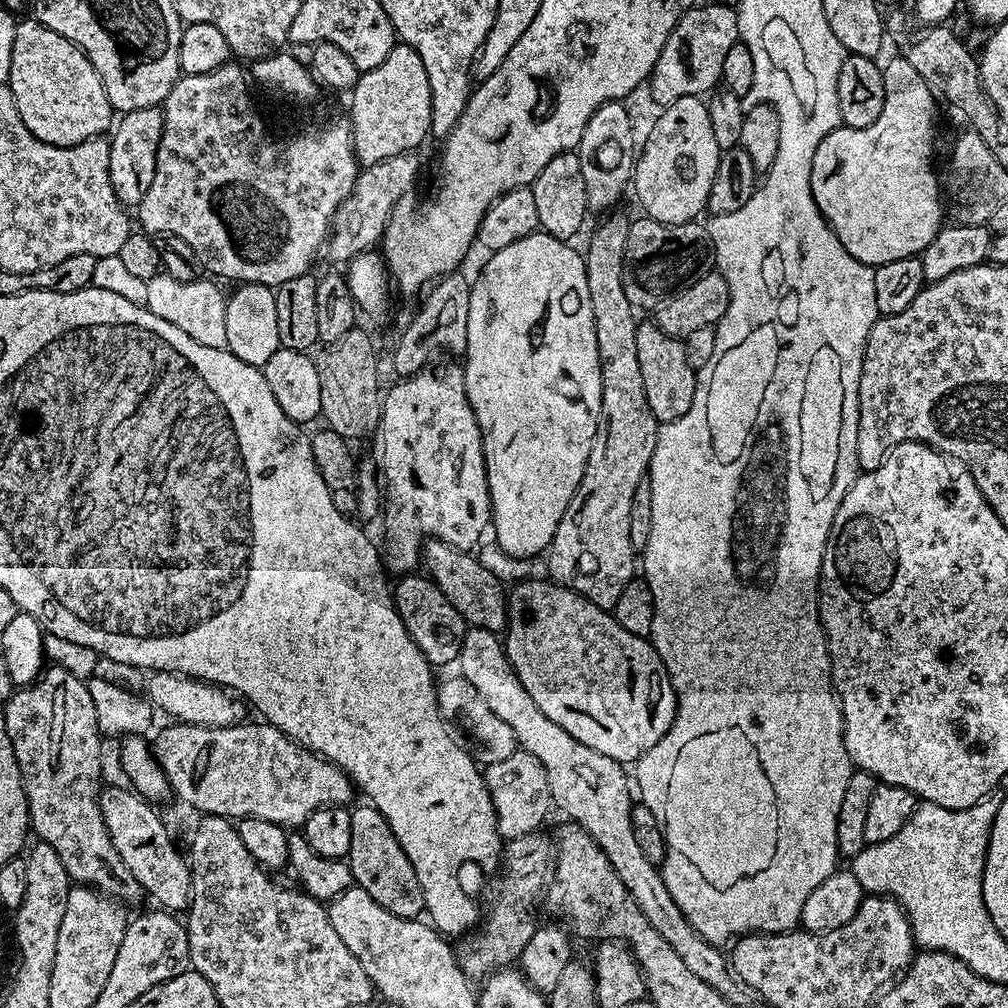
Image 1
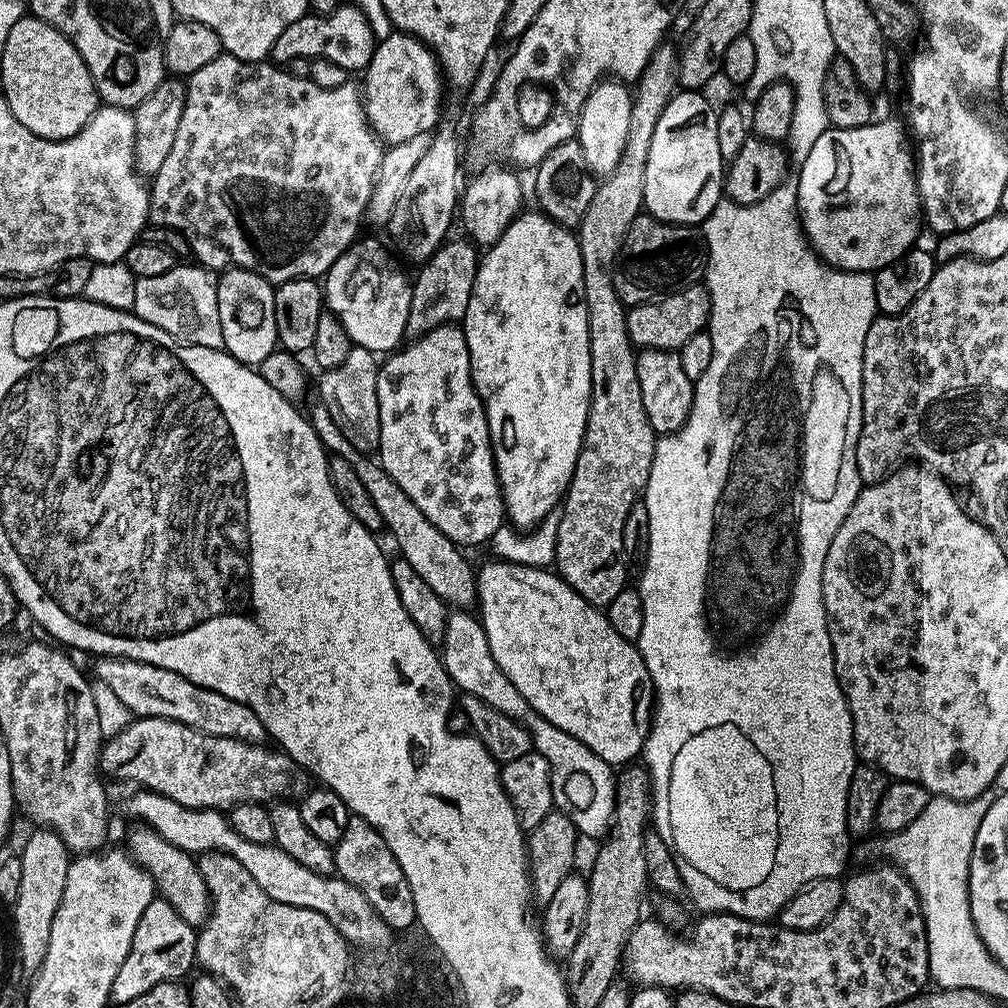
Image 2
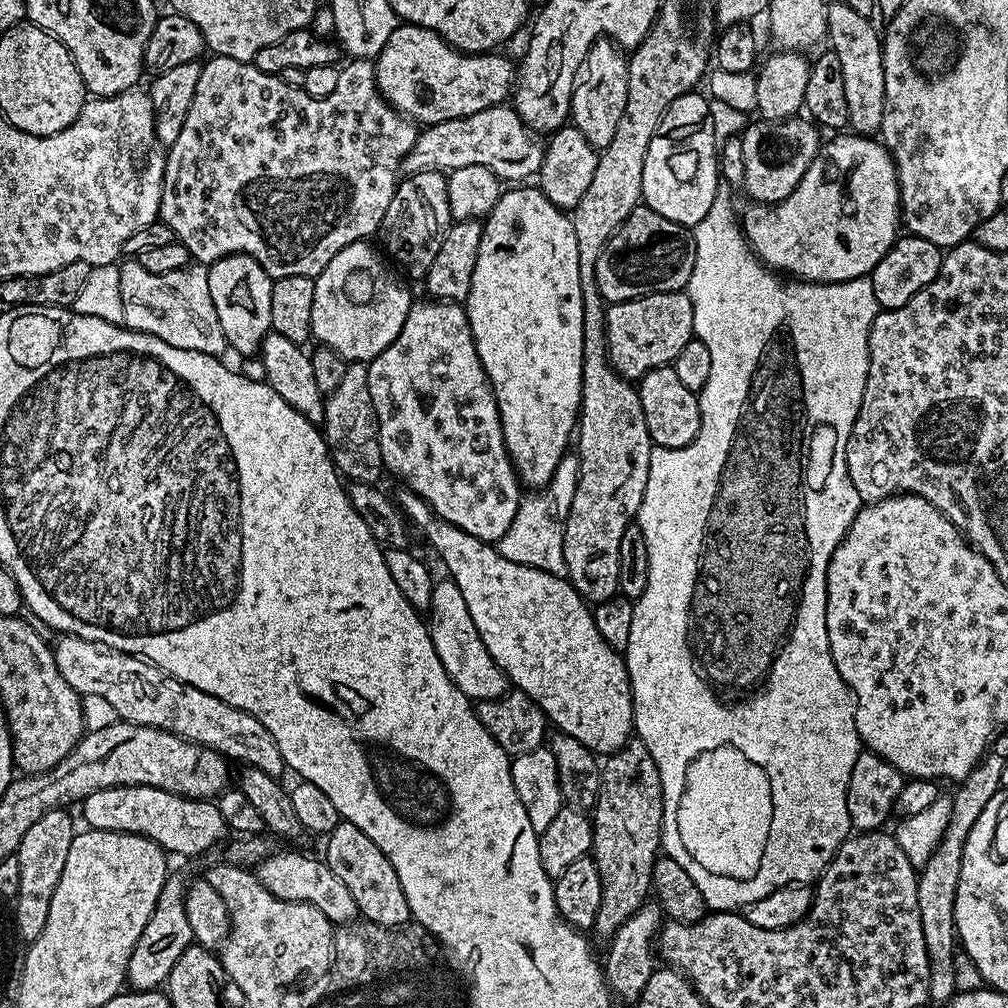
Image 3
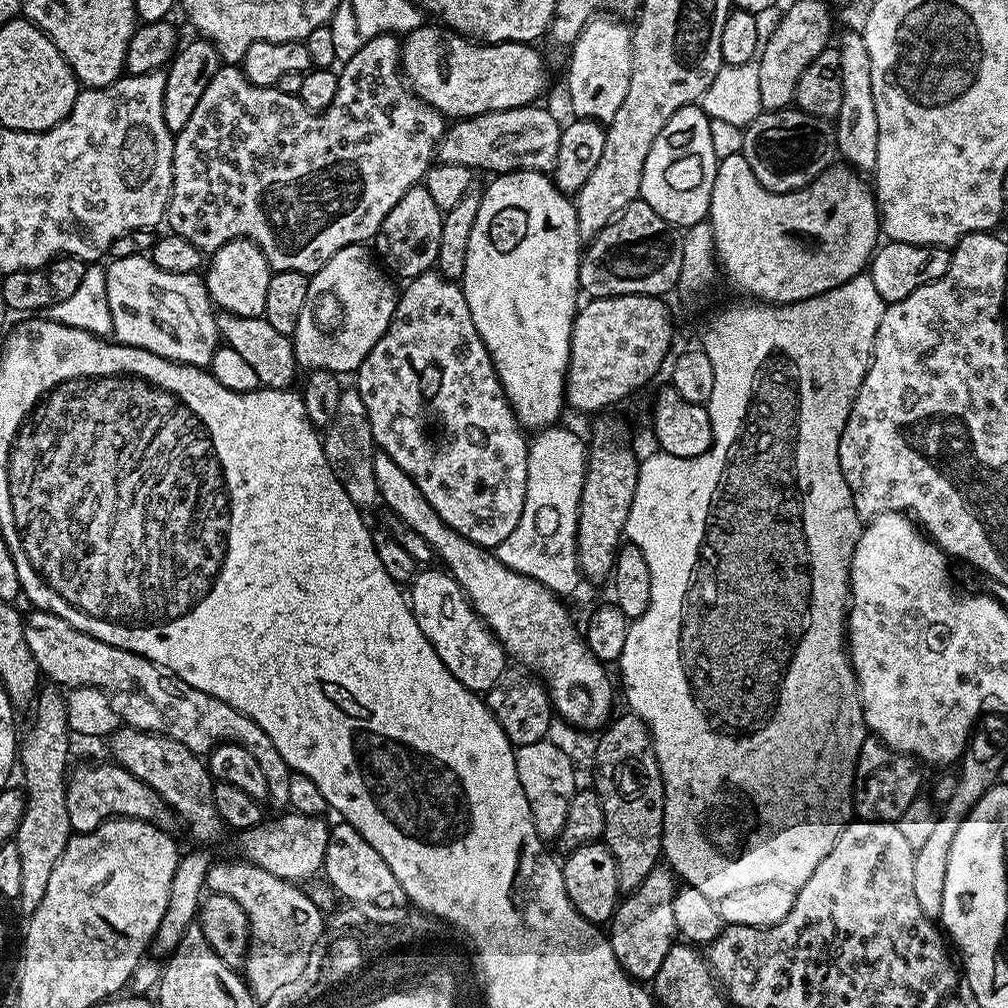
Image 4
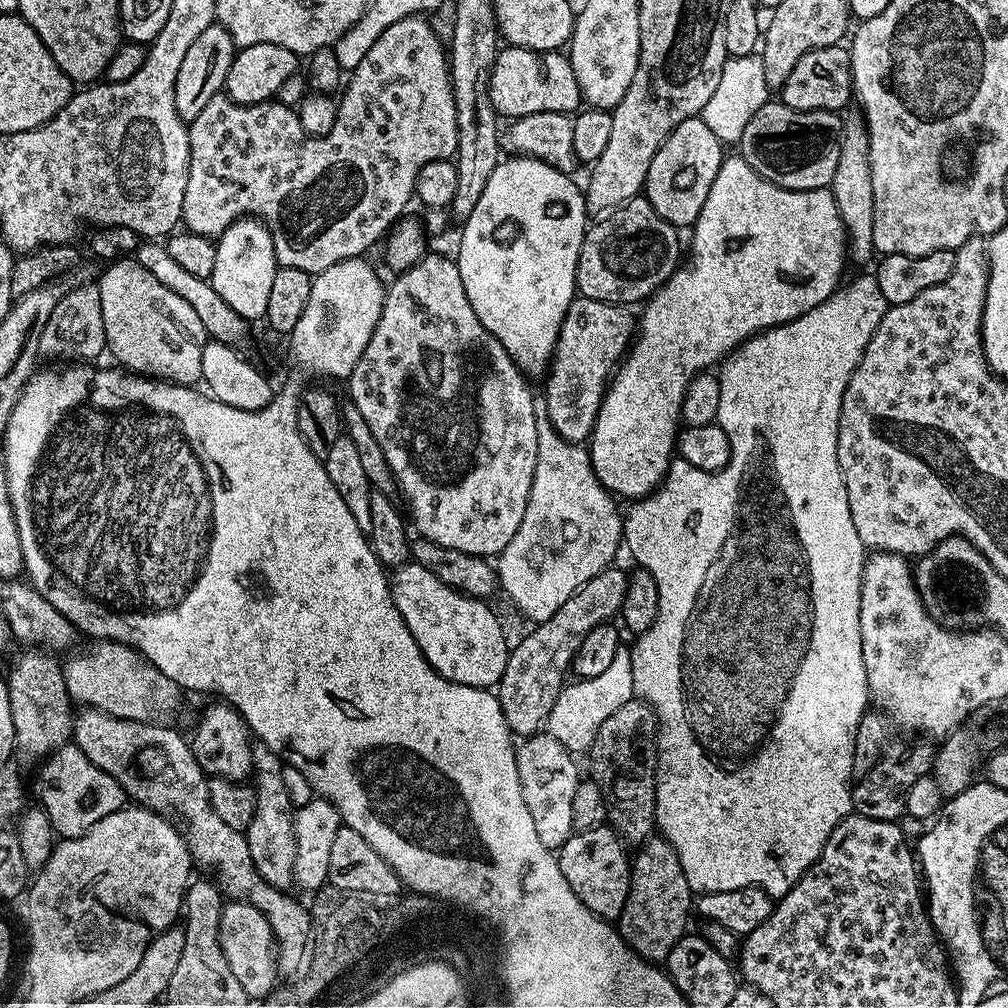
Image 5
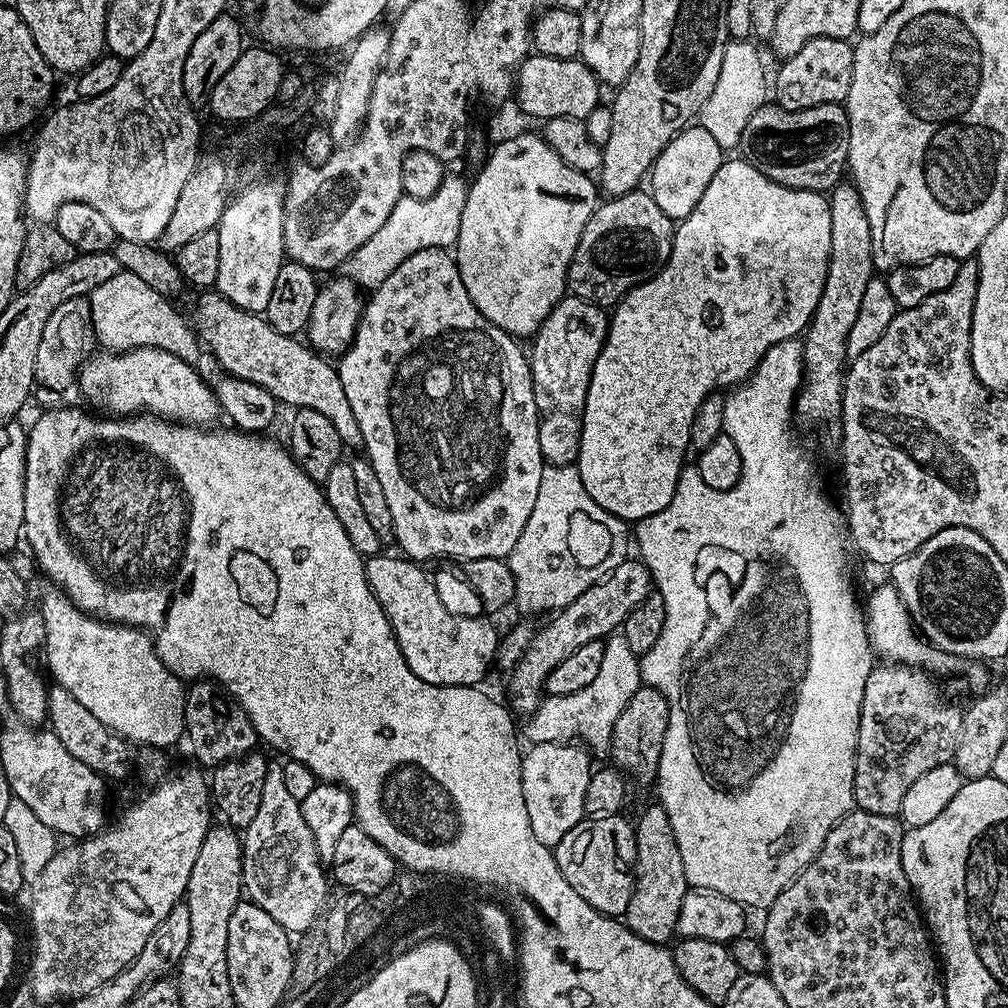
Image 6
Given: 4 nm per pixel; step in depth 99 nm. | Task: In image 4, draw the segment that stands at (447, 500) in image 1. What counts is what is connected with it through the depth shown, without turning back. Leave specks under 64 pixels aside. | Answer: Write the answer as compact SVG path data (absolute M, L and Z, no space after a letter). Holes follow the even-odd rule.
M436 270L414 277L403 287L386 334L378 338L374 350L366 354L355 373L355 391L366 406L372 438L379 451L390 454L410 474L446 526L462 534L462 538L494 550L510 538L518 518L522 518L529 437L506 398L478 330L474 330L463 287Z

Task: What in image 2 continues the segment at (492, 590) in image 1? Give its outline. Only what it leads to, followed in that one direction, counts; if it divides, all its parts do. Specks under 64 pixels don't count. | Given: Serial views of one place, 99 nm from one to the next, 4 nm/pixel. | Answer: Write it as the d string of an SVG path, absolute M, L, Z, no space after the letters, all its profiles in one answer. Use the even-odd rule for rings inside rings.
M316 402L313 406L310 419L312 428L325 449L332 456L346 458L346 462L354 466L362 486L366 486L366 494L374 498L374 506L378 506L378 514L382 514L384 528L392 531L403 560L414 566L414 571L425 580L426 586L430 586L430 590L434 590L434 594L438 594L438 598L442 598L445 604L456 610L471 609L476 604L477 569L474 564L472 568L471 562L460 553L463 551L453 540L446 538L446 534L442 534L442 530L438 530L438 526L434 526L434 522L430 522L430 518L426 518L426 514L422 514L422 510L418 510L414 502L410 502L402 486L398 486L398 482L394 482L394 478L386 474L386 470L379 462L350 446L350 442L346 442L346 434L338 430L334 418L330 418L330 410L326 410L322 402Z

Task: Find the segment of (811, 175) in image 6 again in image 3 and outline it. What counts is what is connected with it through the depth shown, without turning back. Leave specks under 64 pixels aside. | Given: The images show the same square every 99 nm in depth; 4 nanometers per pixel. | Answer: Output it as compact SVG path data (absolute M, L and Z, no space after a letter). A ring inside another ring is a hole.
M800 119L752 122L739 137L744 167L742 187L748 191L749 201L769 206L779 204L802 182L802 174L810 170L810 162L820 152L822 132L811 119Z

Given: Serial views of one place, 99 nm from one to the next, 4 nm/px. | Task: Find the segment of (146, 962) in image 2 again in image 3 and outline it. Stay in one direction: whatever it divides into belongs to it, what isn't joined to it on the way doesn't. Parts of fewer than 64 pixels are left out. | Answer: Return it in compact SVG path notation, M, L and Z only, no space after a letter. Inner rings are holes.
M172 874L162 886L162 894L158 894L154 914L150 914L150 922L146 922L146 930L142 930L142 938L138 938L134 954L130 954L127 983L133 989L142 992L159 989L167 981L170 970L174 970L174 962L182 958L182 950L186 950L193 943L186 914L188 885L187 879L183 880L182 877Z

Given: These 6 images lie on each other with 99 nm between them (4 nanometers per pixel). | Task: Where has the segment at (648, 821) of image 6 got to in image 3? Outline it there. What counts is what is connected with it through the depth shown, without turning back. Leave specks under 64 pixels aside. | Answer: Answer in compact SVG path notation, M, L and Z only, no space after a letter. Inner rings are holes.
M646 902L626 922L622 924L607 941L608 953L602 956L604 981L613 997L628 1006L635 1005L642 990L646 990L646 982L650 982L650 974L658 967L658 952L654 945L657 943L662 927L662 911L656 902Z

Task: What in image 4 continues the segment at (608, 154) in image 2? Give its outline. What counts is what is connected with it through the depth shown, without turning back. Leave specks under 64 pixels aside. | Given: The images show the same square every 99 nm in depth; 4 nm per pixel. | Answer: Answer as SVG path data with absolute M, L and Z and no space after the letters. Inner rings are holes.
M597 14L578 34L570 46L572 57L568 60L568 104L572 107L572 116L586 120L607 122L618 114L618 109L626 99L626 90L630 90L632 73L632 28L624 25L623 19L612 14Z

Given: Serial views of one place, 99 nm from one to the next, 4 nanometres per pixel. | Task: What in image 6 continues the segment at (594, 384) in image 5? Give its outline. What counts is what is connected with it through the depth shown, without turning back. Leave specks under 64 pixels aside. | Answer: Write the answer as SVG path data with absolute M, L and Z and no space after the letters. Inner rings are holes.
M568 294L556 303L536 335L531 337L530 363L538 410L538 446L549 465L576 463L586 394L594 362L598 362L598 354L606 342L609 319L609 313L601 305Z

